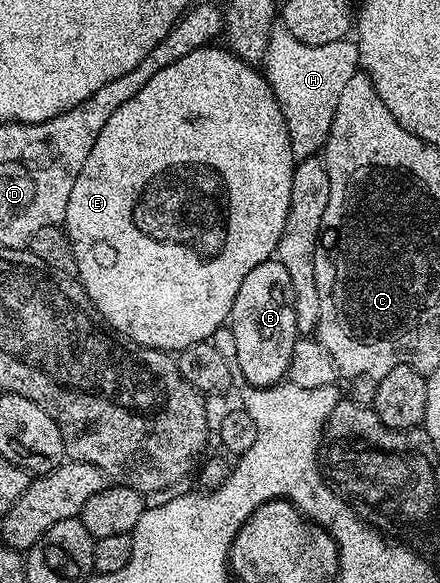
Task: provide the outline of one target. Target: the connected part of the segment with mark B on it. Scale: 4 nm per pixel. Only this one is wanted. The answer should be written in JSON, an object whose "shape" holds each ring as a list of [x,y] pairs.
{"shape":[[[272,256],[262,266],[253,268],[241,288],[237,288],[237,300],[233,300],[229,325],[233,332],[233,344],[237,348],[234,365],[243,373],[248,387],[274,386],[287,377],[289,356],[293,356],[293,344],[299,334],[295,323],[295,297],[289,272]]]}

